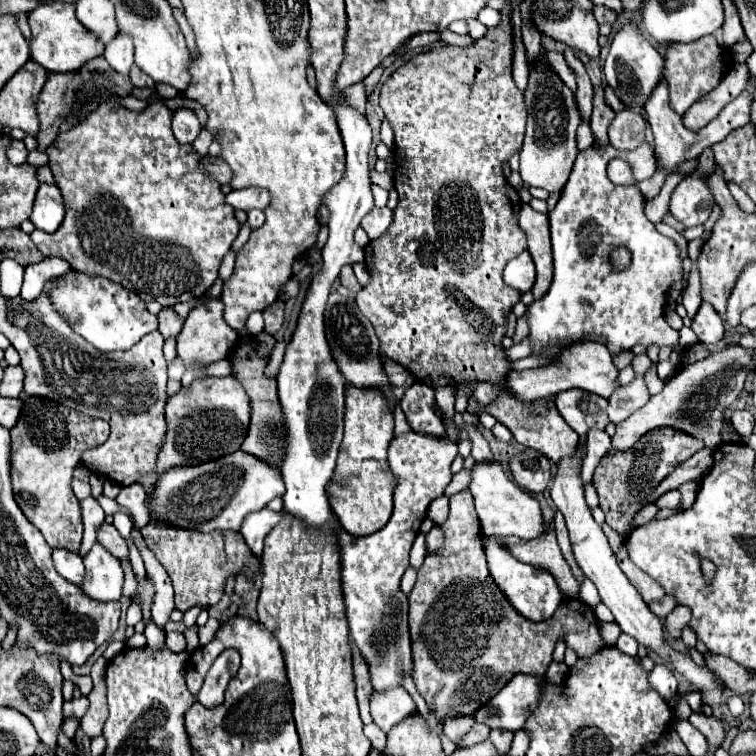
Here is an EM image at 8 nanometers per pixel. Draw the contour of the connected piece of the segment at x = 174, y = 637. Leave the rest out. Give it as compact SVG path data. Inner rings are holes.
M168 632L168 634L166 634L166 646L168 646L172 652L184 652L184 650L186 650L184 634L182 634L182 632Z

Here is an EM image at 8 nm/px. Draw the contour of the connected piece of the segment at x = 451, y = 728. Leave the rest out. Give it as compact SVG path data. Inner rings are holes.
M456 718L456 720L446 720L446 724L444 724L444 734L458 746L462 740L458 740L458 738L462 738L462 736L466 736L468 734L468 730L474 726L474 718Z

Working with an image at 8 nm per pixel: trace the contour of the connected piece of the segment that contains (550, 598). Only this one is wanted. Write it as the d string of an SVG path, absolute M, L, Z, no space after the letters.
M488 536L486 542L488 542L486 556L488 556L490 576L494 578L496 586L504 592L508 602L514 606L514 610L532 622L548 620L554 614L554 610L558 608L558 604L562 602L562 594L556 586L556 580L548 572L538 572L530 564L514 560L514 556L510 556L510 552L506 552L506 548L498 546L492 536Z

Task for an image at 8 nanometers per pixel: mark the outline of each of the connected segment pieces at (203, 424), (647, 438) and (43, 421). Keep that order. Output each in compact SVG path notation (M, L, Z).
M204 376L204 380L194 380L188 388L182 388L178 394L170 396L166 404L166 422L168 422L168 432L164 440L164 450L158 458L158 466L154 474L144 476L140 480L140 484L146 490L152 488L154 480L158 478L158 472L170 466L180 466L180 464L194 466L236 452L248 432L250 400L242 384L238 384L238 380L234 380L232 376L224 376L224 378Z
M654 428L638 440L638 444L624 454L614 454L602 460L596 468L596 490L600 496L600 508L606 514L606 524L614 528L618 534L624 534L634 514L642 510L642 506L652 504L652 490L660 480L664 480L682 460L690 458L698 450L704 448L704 442L692 438L690 434L676 428Z
M34 398L34 408L26 410L28 412L24 412L24 416L12 428L10 442L10 478L14 500L52 548L68 548L70 552L78 552L84 528L80 504L70 486L72 472L80 464L82 452L86 448L94 448L106 442L110 432L108 424L106 420L84 416L46 398Z

